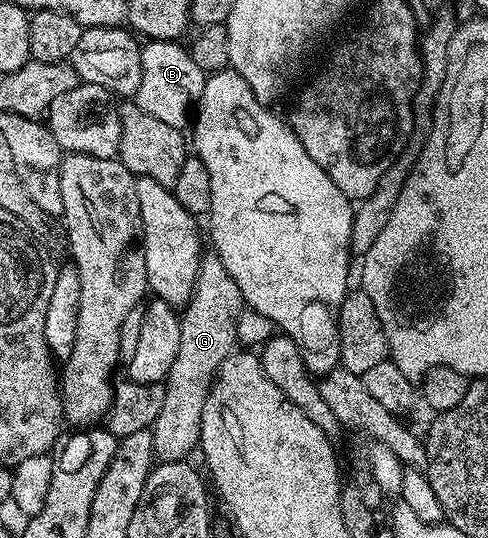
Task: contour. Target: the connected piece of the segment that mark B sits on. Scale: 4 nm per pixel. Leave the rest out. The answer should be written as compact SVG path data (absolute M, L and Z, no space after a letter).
M153 39L141 47L141 85L137 85L134 103L149 117L165 121L165 125L183 129L192 122L193 108L198 104L207 75L193 61L190 50L182 42L169 39Z

